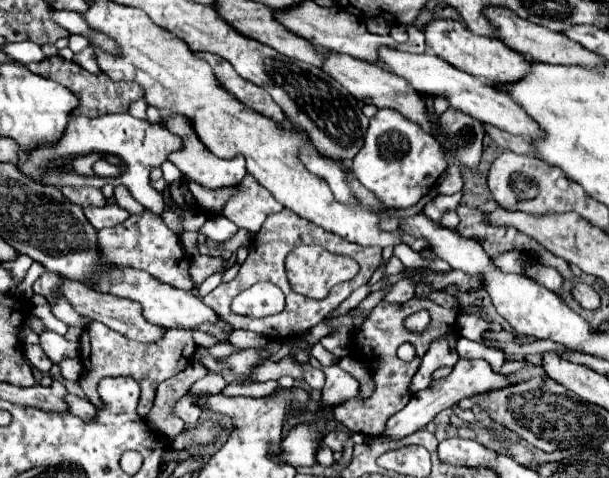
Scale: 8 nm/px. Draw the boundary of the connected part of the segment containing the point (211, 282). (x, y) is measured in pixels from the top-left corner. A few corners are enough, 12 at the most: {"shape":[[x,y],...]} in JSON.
{"shape":[[216,272],[200,286],[201,298],[222,282],[223,272]]}

